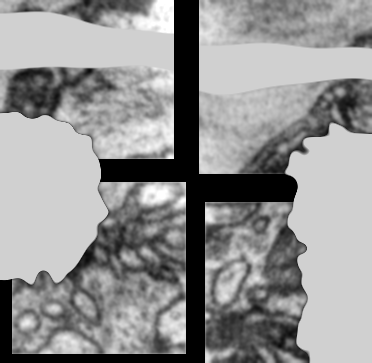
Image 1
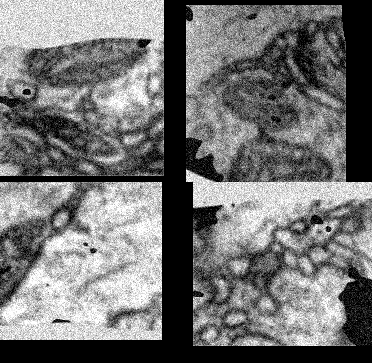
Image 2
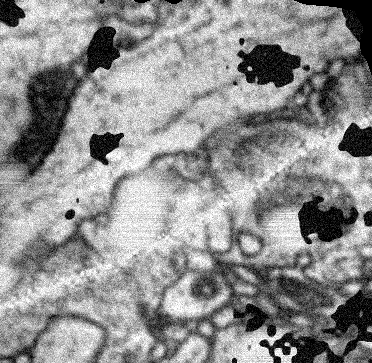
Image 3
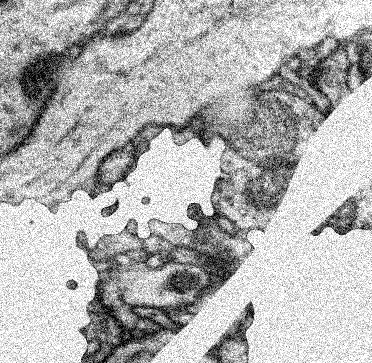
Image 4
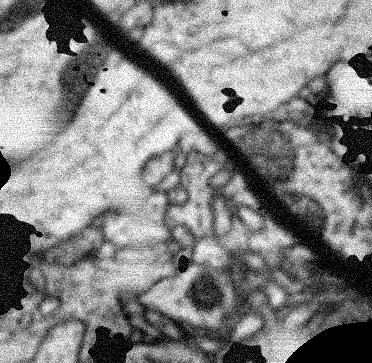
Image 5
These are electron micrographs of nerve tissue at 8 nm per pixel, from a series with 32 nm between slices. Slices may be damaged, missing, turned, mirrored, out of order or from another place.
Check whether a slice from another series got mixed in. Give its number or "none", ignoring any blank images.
none

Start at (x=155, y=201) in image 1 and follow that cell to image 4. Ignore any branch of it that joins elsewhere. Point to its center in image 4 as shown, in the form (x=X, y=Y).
(x=112, y=170)

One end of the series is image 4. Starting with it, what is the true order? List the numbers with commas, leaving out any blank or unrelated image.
4, 5, 3, 2, 1

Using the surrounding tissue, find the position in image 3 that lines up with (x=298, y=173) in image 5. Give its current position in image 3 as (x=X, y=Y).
(x=330, y=157)

